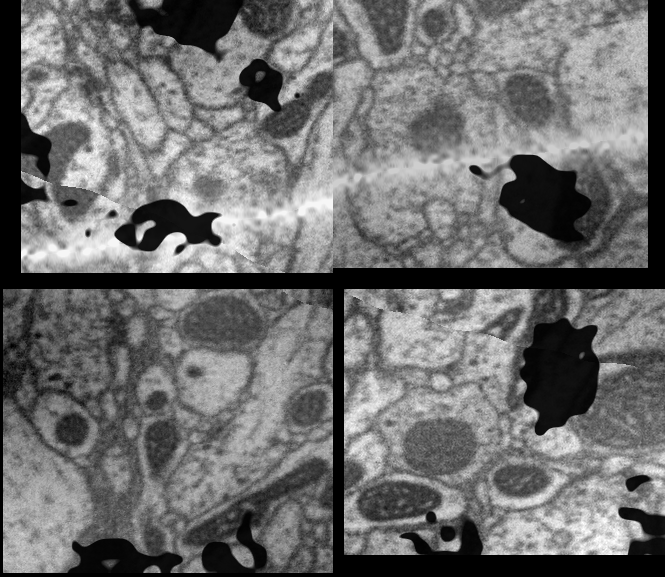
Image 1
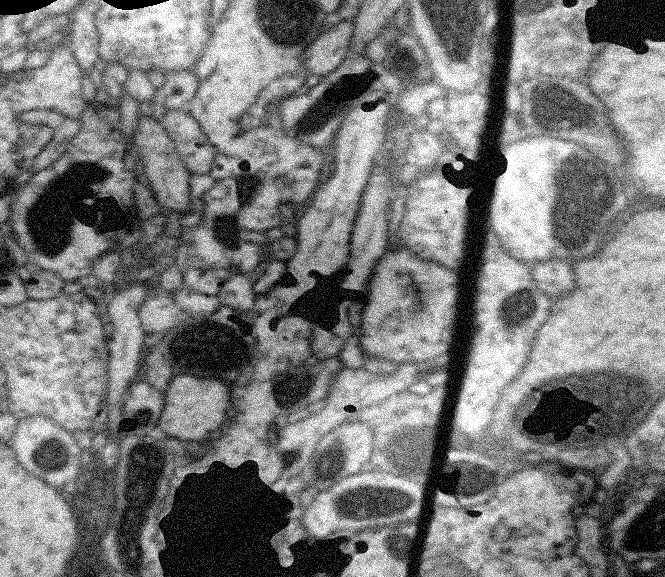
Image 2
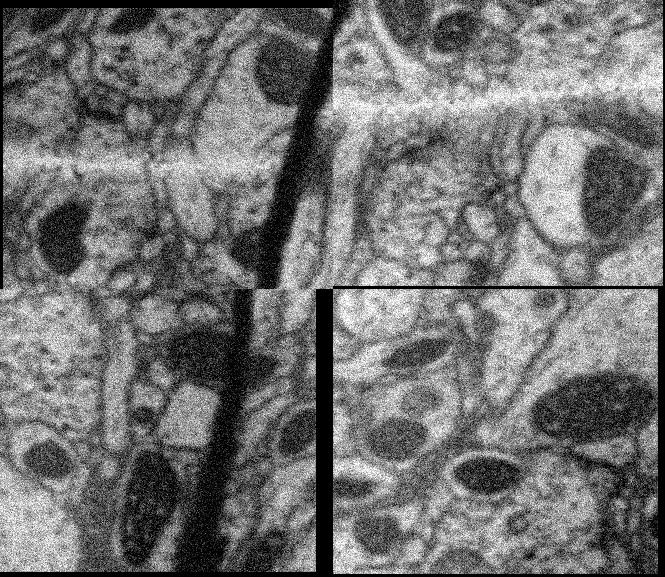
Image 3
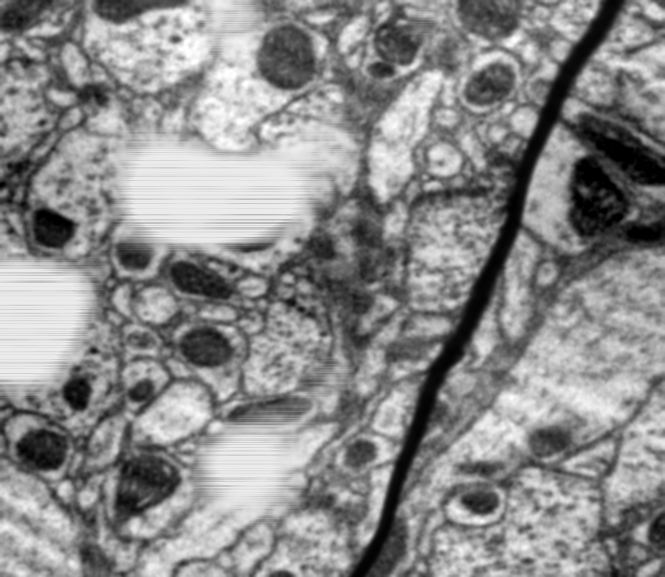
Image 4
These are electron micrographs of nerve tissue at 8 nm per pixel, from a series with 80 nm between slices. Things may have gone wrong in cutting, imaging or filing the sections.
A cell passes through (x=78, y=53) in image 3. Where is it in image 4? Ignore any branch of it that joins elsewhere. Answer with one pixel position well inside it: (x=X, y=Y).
(x=76, y=62)

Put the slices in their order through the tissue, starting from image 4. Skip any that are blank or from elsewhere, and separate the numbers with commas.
4, 3, 2, 1

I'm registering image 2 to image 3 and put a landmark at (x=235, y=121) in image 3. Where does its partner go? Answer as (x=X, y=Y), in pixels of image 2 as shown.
(x=235, y=69)

